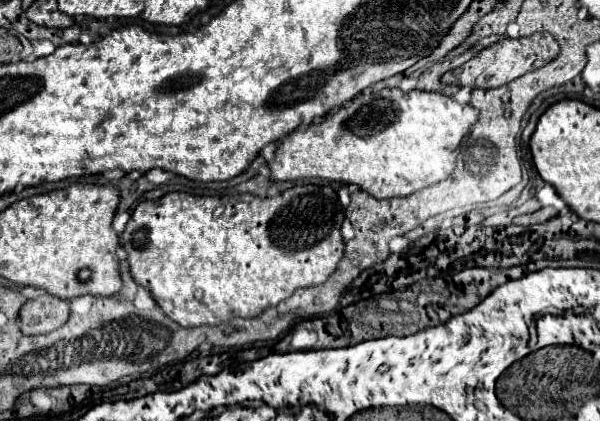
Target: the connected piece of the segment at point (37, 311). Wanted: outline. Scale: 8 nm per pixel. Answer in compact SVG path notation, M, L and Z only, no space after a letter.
M51 295L29 299L19 309L19 325L23 335L49 333L65 325L69 319L69 301Z

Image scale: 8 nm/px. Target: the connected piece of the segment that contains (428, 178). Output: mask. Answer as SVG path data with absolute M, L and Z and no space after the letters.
M381 89L361 93L319 125L283 137L275 157L267 161L271 181L321 177L355 183L375 199L407 197L423 187L447 179L455 171L461 141L477 121L479 111L445 95L429 91Z

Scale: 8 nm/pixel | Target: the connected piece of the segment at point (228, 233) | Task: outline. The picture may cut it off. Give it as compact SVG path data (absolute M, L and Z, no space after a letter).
M305 183L305 185L297 185L291 187L275 197L269 199L261 199L255 195L229 195L229 197L195 197L195 195L187 195L187 193L167 193L165 197L157 199L157 201L143 201L135 207L123 235L121 235L121 245L127 253L127 263L129 263L129 271L131 277L137 285L145 287L155 303L163 309L163 313L167 317L171 317L175 323L179 323L181 327L199 327L199 325L219 325L231 317L259 317L267 307L281 303L283 299L287 299L293 291L301 289L301 287L311 287L311 285L321 285L327 281L327 277L335 271L335 267L339 265L341 257L343 257L343 249L345 243L339 235L341 223L345 219L343 207L337 201L337 193L335 189L331 189L329 185L315 185L315 183Z

